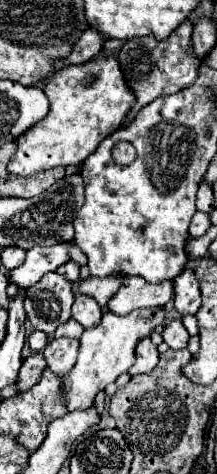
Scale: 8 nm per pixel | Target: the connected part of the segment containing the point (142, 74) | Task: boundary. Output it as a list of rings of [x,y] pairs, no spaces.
[[[185,20],[167,40],[157,40],[155,36],[145,36],[145,38],[133,38],[133,40],[123,42],[123,46],[119,50],[119,64],[121,64],[121,70],[123,70],[129,86],[137,94],[137,102],[135,102],[133,110],[129,112],[127,120],[133,120],[133,116],[143,106],[153,102],[157,96],[175,94],[193,84],[201,62],[195,60],[195,56],[191,52],[191,48],[193,48],[191,32],[193,32],[193,22]]]

